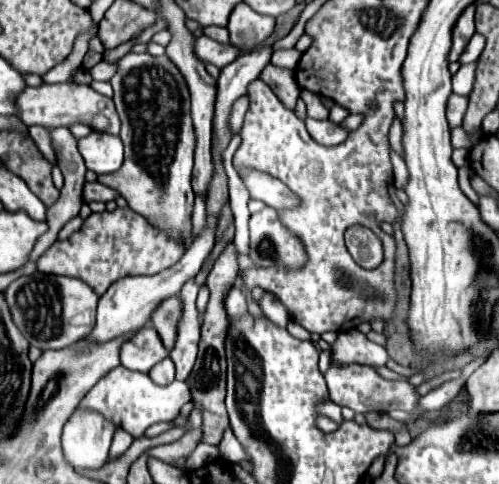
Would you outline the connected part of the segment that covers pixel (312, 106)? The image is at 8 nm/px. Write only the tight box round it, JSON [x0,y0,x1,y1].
[301,91,329,119]

